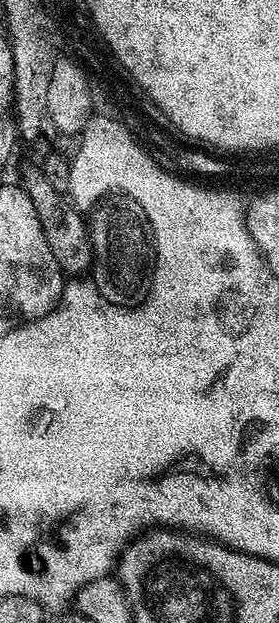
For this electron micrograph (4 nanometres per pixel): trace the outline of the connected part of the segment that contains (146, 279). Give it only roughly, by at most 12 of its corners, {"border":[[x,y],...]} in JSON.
{"border":[[109,195],[87,221],[91,280],[140,306],[157,247],[141,201]]}

